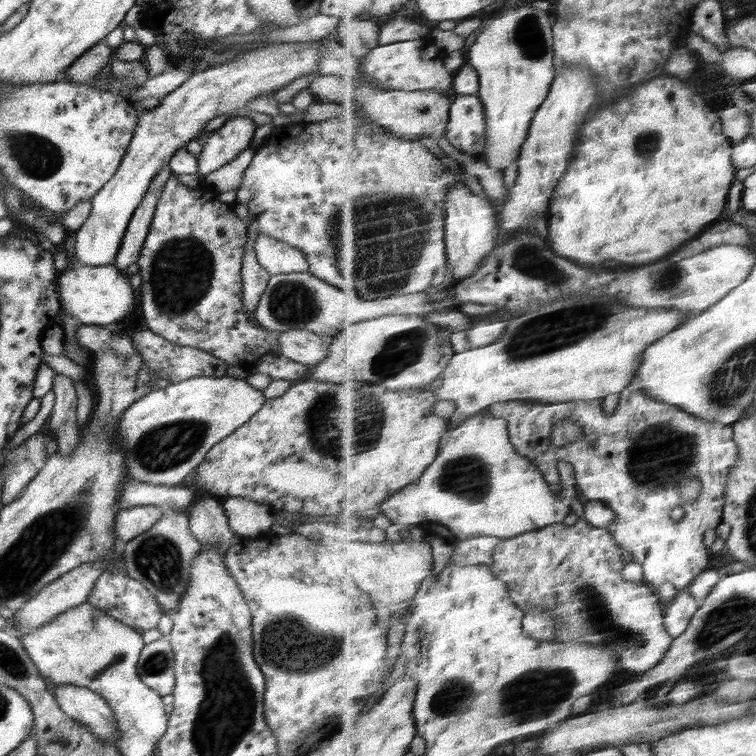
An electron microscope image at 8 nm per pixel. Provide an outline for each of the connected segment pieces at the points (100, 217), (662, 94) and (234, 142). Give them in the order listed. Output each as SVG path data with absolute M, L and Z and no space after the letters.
M321 40L300 43L274 43L272 46L240 52L221 66L206 68L190 75L176 90L169 92L154 108L138 116L138 124L128 150L124 153L114 176L94 196L92 211L83 226L77 230L76 258L83 266L109 266L115 264L120 244L134 210L140 205L152 177L168 164L180 147L200 136L209 120L230 114L235 108L250 106L252 99L275 93L292 80L311 72L317 73Z
M659 76L640 84L584 125L568 174L560 179L547 216L548 238L559 256L582 264L608 260L652 264L700 236L714 220L726 217L728 196L738 172L732 161L733 138L724 133L720 111L714 110L694 86L678 77Z
M246 116L230 117L222 127L206 139L198 157L198 171L204 178L209 178L212 171L220 168L252 143L252 136L257 125Z

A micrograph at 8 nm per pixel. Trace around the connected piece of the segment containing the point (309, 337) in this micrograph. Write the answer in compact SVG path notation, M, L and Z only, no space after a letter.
M308 330L277 334L279 354L305 365L320 364L328 356L329 340Z

